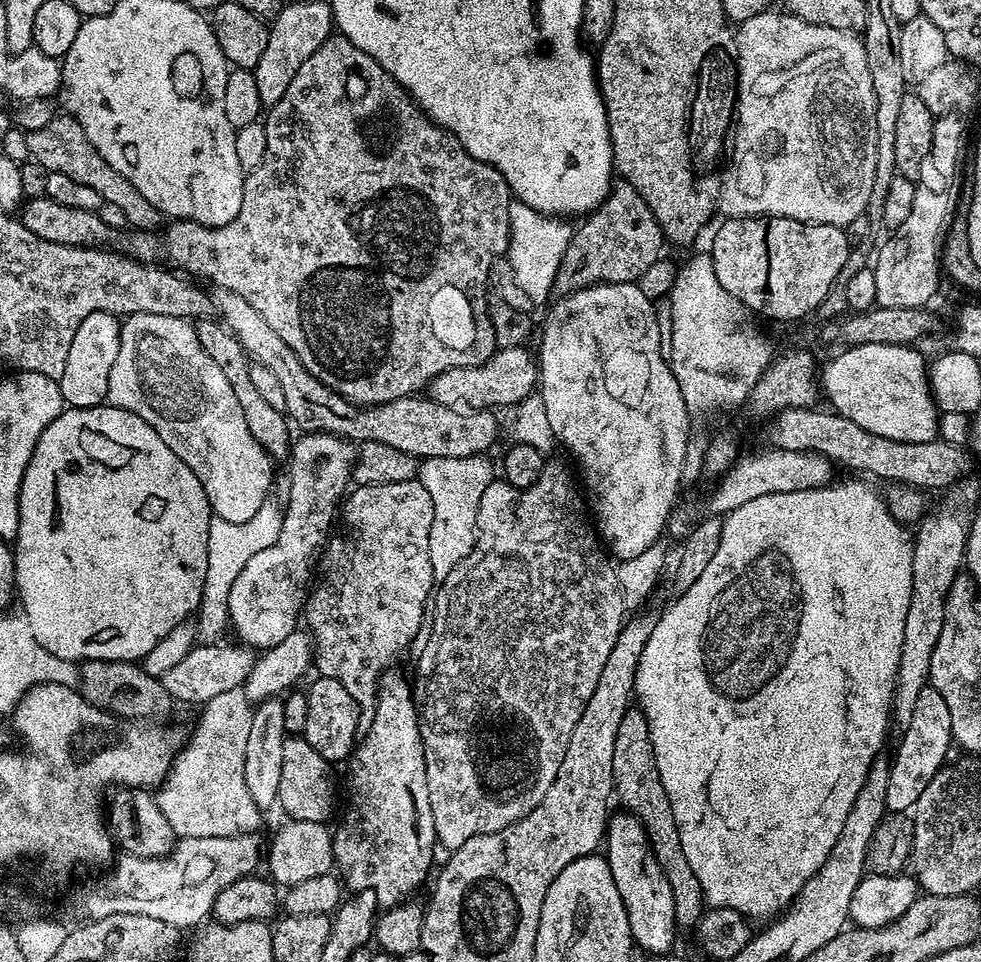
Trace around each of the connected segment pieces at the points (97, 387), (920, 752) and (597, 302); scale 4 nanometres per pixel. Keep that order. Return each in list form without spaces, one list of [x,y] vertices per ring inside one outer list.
[[[95,312],[82,321],[82,326],[74,333],[74,342],[70,342],[70,354],[66,354],[66,362],[61,367],[59,378],[62,398],[67,407],[93,408],[96,404],[105,403],[110,382],[110,366],[114,366],[114,358],[118,358],[120,326],[121,321],[109,312]]]
[[[929,686],[922,690],[922,694],[918,694],[914,714],[910,714],[910,722],[903,725],[902,732],[904,737],[896,748],[896,760],[894,756],[891,761],[890,786],[886,786],[888,812],[915,809],[918,798],[922,798],[922,790],[930,786],[930,778],[940,772],[949,759],[948,751],[954,748],[950,706],[946,706],[942,694],[938,694],[936,688]]]
[[[639,283],[630,284],[591,284],[589,288],[579,288],[577,292],[567,293],[556,305],[551,305],[552,313],[548,316],[548,325],[540,336],[540,352],[538,351],[538,367],[540,378],[538,394],[546,406],[546,419],[550,422],[550,430],[557,441],[560,440],[572,451],[572,456],[584,467],[584,484],[588,487],[587,495],[593,496],[590,508],[594,513],[594,524],[599,535],[606,541],[606,548],[617,561],[638,557],[643,551],[654,546],[656,540],[665,535],[668,518],[677,507],[676,495],[682,492],[683,463],[686,459],[686,448],[690,439],[688,432],[688,416],[690,409],[683,400],[682,390],[679,389],[672,365],[666,359],[665,349],[660,349],[660,320],[656,317],[656,308],[652,300],[640,289]]]

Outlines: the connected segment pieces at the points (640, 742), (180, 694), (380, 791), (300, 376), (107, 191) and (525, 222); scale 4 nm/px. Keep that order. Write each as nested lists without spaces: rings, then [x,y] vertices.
[[[629,706],[626,714],[622,714],[622,722],[618,722],[618,738],[614,738],[612,782],[618,804],[620,800],[619,807],[631,812],[642,822],[654,854],[670,882],[670,890],[674,890],[677,925],[681,929],[691,929],[706,911],[704,891],[700,888],[694,870],[690,870],[690,862],[682,851],[682,838],[678,834],[674,806],[670,806],[666,786],[662,786],[662,774],[654,758],[648,719],[644,717],[644,712],[639,706]]]
[[[239,642],[224,643],[197,643],[196,647],[190,650],[190,654],[182,658],[182,662],[177,662],[170,670],[166,670],[164,676],[159,677],[162,686],[172,696],[173,701],[180,703],[181,700],[184,704],[203,706],[218,694],[243,685],[244,679],[256,664],[257,653]]]
[[[389,670],[380,677],[380,693],[376,695],[376,709],[370,717],[372,724],[363,733],[362,739],[357,743],[350,759],[347,761],[348,767],[348,809],[344,812],[344,817],[340,820],[340,825],[334,828],[332,838],[332,854],[334,864],[337,869],[344,868],[342,880],[353,893],[373,892],[376,895],[376,903],[381,909],[387,910],[395,907],[396,904],[405,903],[424,884],[424,879],[428,876],[428,871],[432,868],[432,855],[438,852],[438,841],[434,830],[434,814],[430,814],[430,790],[426,786],[426,762],[424,761],[424,743],[420,733],[420,714],[417,701],[414,699],[414,688],[402,673],[397,670]]]
[[[216,288],[211,293],[215,309],[222,317],[223,323],[240,340],[240,345],[255,363],[266,366],[266,370],[274,370],[278,383],[282,386],[286,397],[287,419],[296,424],[304,432],[329,432],[342,436],[353,442],[373,440],[386,442],[386,446],[394,446],[417,458],[441,456],[442,458],[466,458],[487,453],[488,447],[496,440],[496,416],[492,410],[461,410],[442,406],[437,400],[413,394],[403,396],[394,402],[385,404],[369,404],[361,406],[352,404],[330,386],[318,382],[302,362],[278,338],[277,332],[242,298],[242,294],[234,294],[234,290]]]
[[[60,114],[57,120],[42,125],[37,132],[29,131],[28,145],[32,160],[41,163],[48,173],[66,174],[74,178],[74,182],[82,182],[82,186],[98,190],[101,201],[114,202],[125,214],[129,229],[150,232],[162,220],[162,213],[150,206],[150,202],[146,202],[146,198],[142,198],[142,194],[138,194],[138,190],[134,190],[134,186],[130,186],[130,182],[122,178],[122,174],[118,174],[118,170],[114,170],[114,166],[110,166],[110,162],[106,162],[106,158],[102,158],[98,150],[94,150],[90,138],[86,138],[86,130],[82,130],[80,122],[71,116]]]
[[[514,206],[510,210],[510,230],[512,237],[508,243],[506,257],[513,267],[518,286],[522,286],[536,306],[549,303],[548,295],[553,295],[556,275],[562,266],[566,248],[572,241],[573,225],[567,219],[547,216],[533,208]]]

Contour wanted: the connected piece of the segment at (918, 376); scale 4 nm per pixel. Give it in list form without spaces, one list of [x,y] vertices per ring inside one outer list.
[[[863,344],[857,348],[844,348],[841,356],[836,356],[828,365],[822,368],[822,392],[828,395],[828,400],[834,411],[842,418],[850,418],[850,422],[855,422],[857,426],[862,426],[862,430],[870,430],[870,434],[878,434],[878,438],[894,438],[894,442],[930,442],[937,439],[940,431],[940,418],[936,407],[936,399],[932,396],[932,386],[930,383],[930,368],[924,364],[924,356],[917,349],[919,347],[907,344]]]

